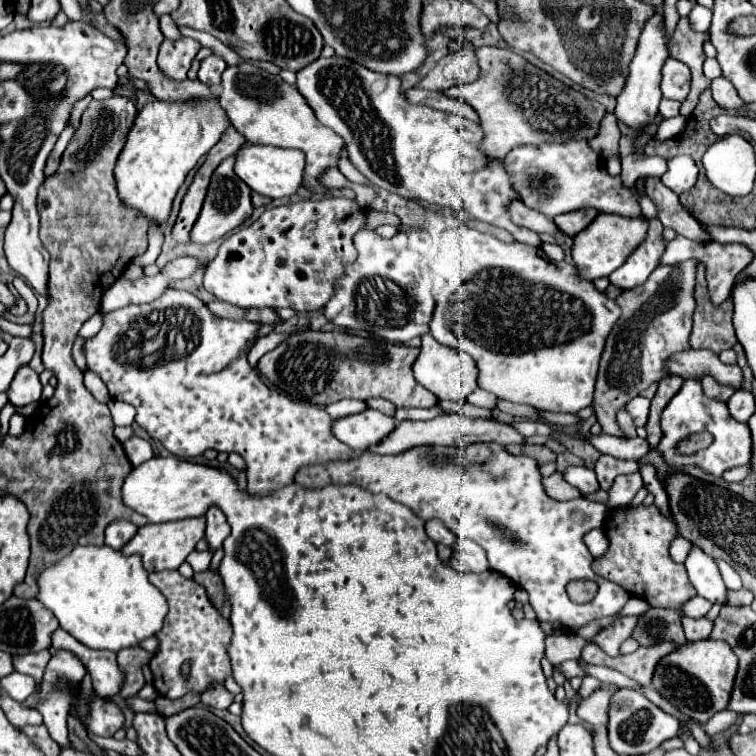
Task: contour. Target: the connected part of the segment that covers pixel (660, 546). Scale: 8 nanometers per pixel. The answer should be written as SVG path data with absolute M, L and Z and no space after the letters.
M653 505L611 509L603 527L609 537L609 551L593 561L595 573L623 585L631 595L645 599L651 607L679 609L697 595L687 577L685 565L675 563L669 557L669 543L677 535L677 527L673 521L667 521L659 509Z

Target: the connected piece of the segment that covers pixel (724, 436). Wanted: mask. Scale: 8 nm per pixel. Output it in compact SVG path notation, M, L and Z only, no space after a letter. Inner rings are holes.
M687 379L683 383L683 387L679 389L679 393L663 409L661 431L663 431L663 437L661 437L659 445L655 447L655 451L659 455L663 455L665 463L671 469L679 469L679 467L685 467L685 465L695 465L695 467L701 467L703 471L707 471L715 477L721 477L725 471L729 471L733 467L747 465L749 459L751 459L751 433L749 433L747 423L735 421L725 403L705 397L703 389L701 389L701 383L695 381L695 379ZM701 431L707 431L707 433L713 435L713 443L709 445L709 449L697 451L695 455L675 453L675 443L679 439L683 439L691 433L701 433Z

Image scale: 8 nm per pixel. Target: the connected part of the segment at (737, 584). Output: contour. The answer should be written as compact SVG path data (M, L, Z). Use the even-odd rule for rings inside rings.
M715 559L719 573L723 577L723 583L727 589L741 589L741 577L735 573L735 569L731 565L727 565L723 559Z

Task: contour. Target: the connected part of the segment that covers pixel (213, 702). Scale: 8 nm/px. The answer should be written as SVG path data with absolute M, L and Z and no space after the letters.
M217 685L209 693L203 693L201 695L201 703L205 707L211 707L211 709L229 709L229 705L233 703L233 697L235 695L229 693L223 685Z

